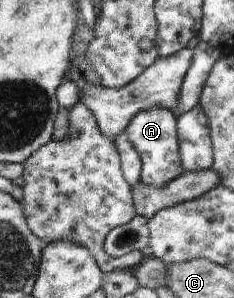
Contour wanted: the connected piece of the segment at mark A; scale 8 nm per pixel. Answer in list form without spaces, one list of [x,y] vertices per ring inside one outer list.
[[[154,107],[141,110],[125,128],[129,142],[139,152],[143,163],[140,182],[151,188],[163,188],[169,182],[176,181],[185,172],[181,166],[179,129],[176,126],[176,114],[165,108]]]

